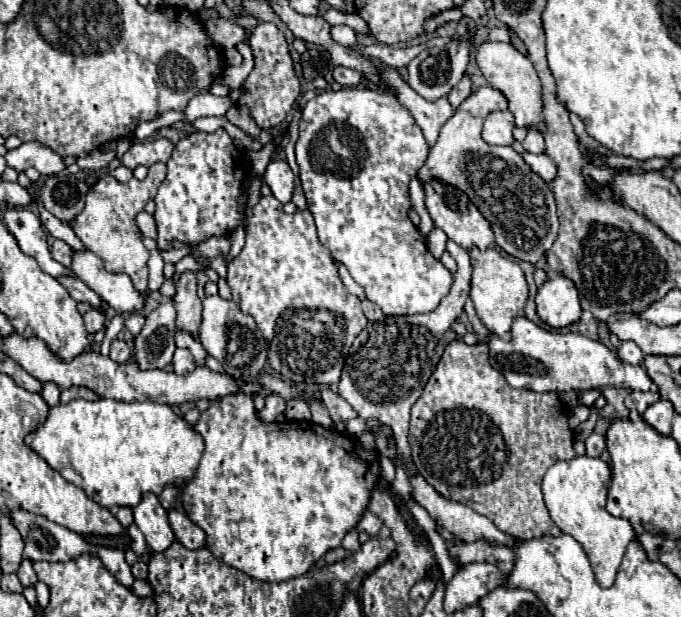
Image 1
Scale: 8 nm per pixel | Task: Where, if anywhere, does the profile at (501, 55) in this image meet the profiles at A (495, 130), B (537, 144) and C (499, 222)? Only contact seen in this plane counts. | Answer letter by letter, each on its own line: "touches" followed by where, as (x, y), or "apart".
A: touches (512, 114)
B: touches (535, 128)
C: touches (502, 93)

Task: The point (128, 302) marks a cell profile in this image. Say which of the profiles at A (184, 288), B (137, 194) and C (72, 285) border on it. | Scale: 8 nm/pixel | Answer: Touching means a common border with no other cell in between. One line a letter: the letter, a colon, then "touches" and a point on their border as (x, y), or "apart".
A: apart
B: touches (115, 272)
C: touches (91, 289)

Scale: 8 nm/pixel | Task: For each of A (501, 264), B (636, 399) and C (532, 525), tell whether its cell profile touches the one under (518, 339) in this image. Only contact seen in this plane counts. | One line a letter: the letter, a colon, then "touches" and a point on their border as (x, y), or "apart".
A: touches (510, 331)
B: touches (643, 390)
C: touches (507, 380)

